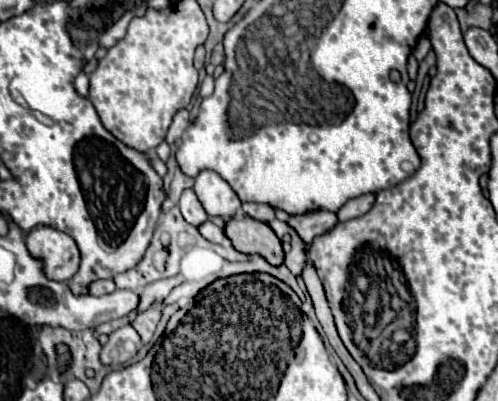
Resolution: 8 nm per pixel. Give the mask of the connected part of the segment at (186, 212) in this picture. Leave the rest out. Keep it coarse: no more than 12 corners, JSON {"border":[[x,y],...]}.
{"border":[[199,200],[197,204],[179,206],[183,218],[199,226],[208,215]]}

